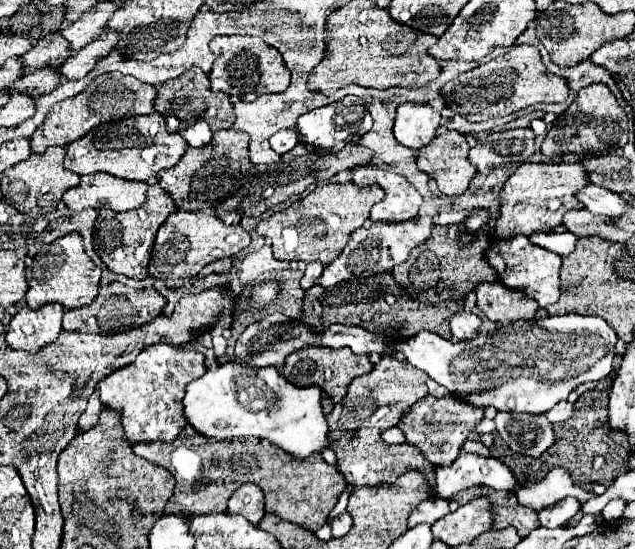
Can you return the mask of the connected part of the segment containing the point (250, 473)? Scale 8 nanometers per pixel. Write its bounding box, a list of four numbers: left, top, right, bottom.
[133,425,347,533]

